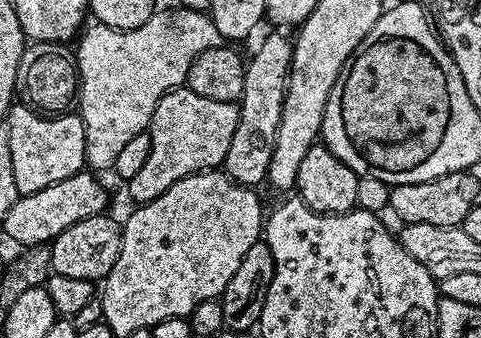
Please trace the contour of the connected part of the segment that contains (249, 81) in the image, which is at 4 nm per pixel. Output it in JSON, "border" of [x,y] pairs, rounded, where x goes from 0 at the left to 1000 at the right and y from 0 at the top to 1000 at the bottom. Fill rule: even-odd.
{"border":[[[570,98],[536,139],[528,178],[511,186],[511,237],[499,296],[499,358],[491,370],[491,393],[482,393],[482,429],[474,429],[474,453],[466,485],[468,515],[491,541],[536,547],[553,530],[553,503],[565,464],[574,382],[582,364],[582,322],[595,272],[595,231],[603,213],[603,183],[611,154],[609,124],[593,115],[593,101]]]}

